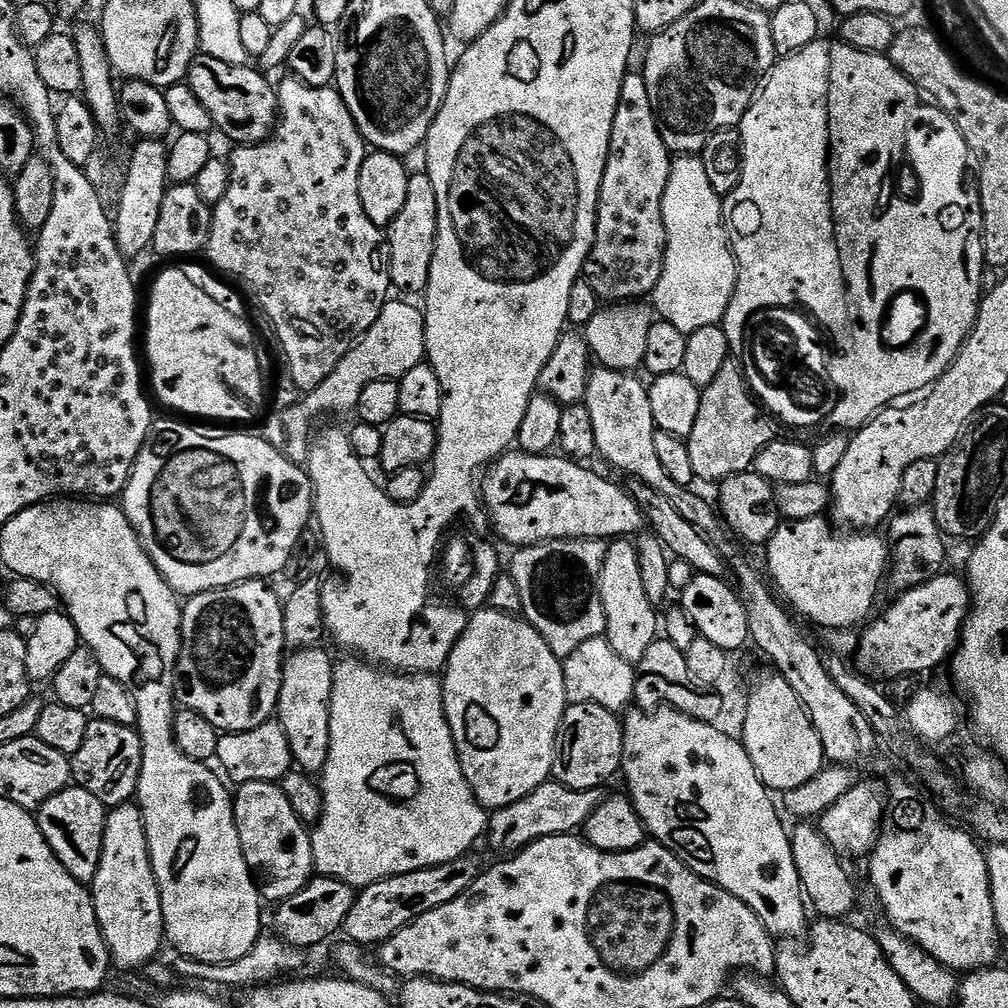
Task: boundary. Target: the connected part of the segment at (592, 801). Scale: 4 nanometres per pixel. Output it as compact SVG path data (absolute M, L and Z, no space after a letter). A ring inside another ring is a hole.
M545 782L538 785L526 798L505 808L497 808L490 816L488 844L500 854L515 854L528 844L547 836L567 836L583 829L590 814L599 806L602 799L600 788L574 790L565 784ZM492 832L492 837L491 836Z

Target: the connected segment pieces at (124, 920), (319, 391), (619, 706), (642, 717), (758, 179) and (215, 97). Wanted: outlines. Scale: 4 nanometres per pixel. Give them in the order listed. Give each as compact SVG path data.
M135 803L119 804L107 813L104 821L104 845L98 874L90 885L92 901L96 907L96 917L102 930L102 938L112 955L113 965L120 968L140 968L143 964L151 965L160 947L165 947L164 919L162 918L162 898L158 890L156 875L152 869L150 850L146 842L144 819Z
M392 298L384 305L382 314L378 314L378 322L366 330L366 334L338 362L338 366L313 392L307 393L300 403L289 409L273 411L272 417L264 424L262 435L274 450L278 450L290 462L304 466L308 463L310 441L314 436L312 420L319 418L323 412L355 413L358 398L370 382L383 380L399 380L414 366L425 363L426 360L426 330L424 329L424 313L419 307L407 304L407 299Z
M604 636L594 638L590 642L582 642L582 646L574 650L574 654L563 657L562 663L569 704L597 704L620 714L633 703L635 667L618 658L618 654L614 654L614 646L610 646L610 642Z
M666 707L629 711L622 723L624 749L620 772L628 783L627 795L634 810L638 810L647 835L669 848L694 874L746 902L772 937L803 937L810 928L810 908L798 878L798 866L794 866L792 838L780 821L781 813L777 801L776 804L772 801L773 793L758 778L743 743L737 737L735 740L727 736L715 723L695 720Z
M818 38L802 51L777 59L766 83L740 123L738 131L744 143L742 182L738 182L735 190L723 201L724 223L732 254L736 257L736 289L730 298L722 327L730 349L740 347L740 328L744 328L744 316L748 316L752 308L760 308L760 304L796 304L796 300L800 300L800 304L808 304L808 308L819 316L821 326L833 345L840 347L839 358L834 366L830 366L832 387L838 396L840 392L840 401L833 408L831 405L826 416L827 423L832 423L831 427L836 430L859 430L876 413L931 388L960 353L960 347L972 332L976 315L980 313L980 283L986 273L982 246L984 219L979 191L964 185L964 175L970 172L970 153L956 123L935 103L925 99L920 89L892 65L887 55L854 50L836 38L824 39Z
M198 54L190 62L186 83L190 90L210 110L210 118L215 131L221 132L236 146L245 144L263 144L280 119L280 97L274 84L267 80L263 71L243 64L230 66L230 62L218 62L218 58L210 58Z

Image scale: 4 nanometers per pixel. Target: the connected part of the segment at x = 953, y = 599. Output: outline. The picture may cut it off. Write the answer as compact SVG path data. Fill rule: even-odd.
M941 574L897 596L900 597L863 629L859 667L880 676L916 676L919 672L932 672L944 659L945 663L961 643L964 623L972 606L969 585L963 575Z

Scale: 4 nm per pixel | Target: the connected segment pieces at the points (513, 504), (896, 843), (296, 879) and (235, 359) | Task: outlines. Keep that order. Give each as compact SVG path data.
M509 450L487 469L482 480L482 504L492 515L492 528L513 549L522 549L548 540L630 538L645 529L644 512L620 485L608 482L579 461L560 454L534 455Z
M926 809L924 816L921 828L885 831L867 861L868 876L888 915L887 923L957 974L995 965L1002 937L994 918L985 849L979 848L971 831L951 828L939 820L934 809Z
M250 782L235 789L232 813L236 819L242 854L265 901L289 900L314 876L312 837L309 829L294 814L279 783Z
M207 267L204 268L168 268L157 278L152 288L152 297L148 300L148 364L152 367L152 388L157 398L176 412L185 412L188 416L205 416L208 420L248 420L259 410L264 400L264 376L260 373L260 360L252 349L252 328L246 317L228 308L224 301L228 296L227 286L219 284L215 280L217 277Z

